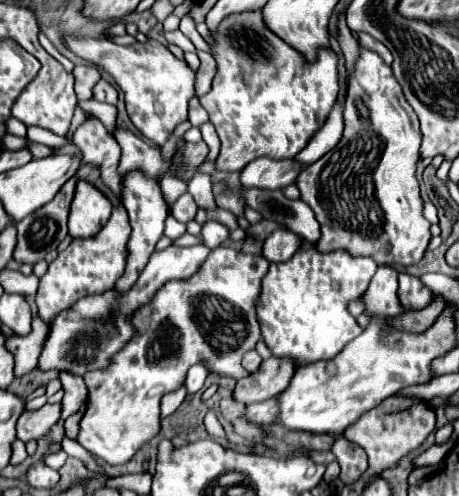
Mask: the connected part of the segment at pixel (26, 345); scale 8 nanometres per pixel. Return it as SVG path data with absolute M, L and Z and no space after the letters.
M35 316L33 330L27 336L9 334L7 336L7 350L15 356L15 376L21 378L29 374L37 366L37 358L41 352L41 346L47 338L47 324Z

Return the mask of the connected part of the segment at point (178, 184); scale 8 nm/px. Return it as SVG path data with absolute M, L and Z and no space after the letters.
M165 176L161 180L161 192L163 192L163 200L167 202L167 206L171 208L175 204L175 200L179 196L183 196L187 192L187 184L179 178L171 178L171 176Z

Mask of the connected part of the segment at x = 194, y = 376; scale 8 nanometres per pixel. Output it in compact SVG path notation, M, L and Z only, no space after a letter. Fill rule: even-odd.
M195 364L189 368L187 372L187 378L185 378L185 384L187 384L187 392L189 394L195 394L197 390L203 388L205 384L205 378L209 376L209 370L203 366L203 364Z

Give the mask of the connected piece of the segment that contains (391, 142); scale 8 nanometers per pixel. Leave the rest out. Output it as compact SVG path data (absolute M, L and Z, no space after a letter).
M359 48L359 58L349 76L343 138L321 160L307 166L301 172L301 180L297 180L301 200L311 206L321 224L323 236L317 244L317 250L347 250L351 256L369 256L377 264L401 266L413 266L423 258L431 240L431 232L429 220L423 216L423 198L415 178L419 146L421 130L417 114L405 100L391 66L387 66L377 52Z

